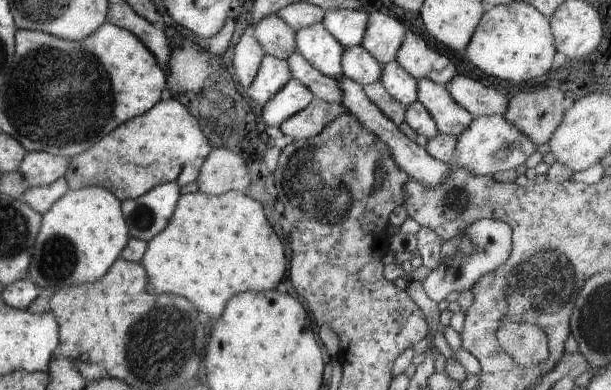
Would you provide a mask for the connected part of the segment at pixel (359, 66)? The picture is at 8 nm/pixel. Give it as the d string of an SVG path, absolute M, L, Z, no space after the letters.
M361 45L345 48L341 56L341 72L357 84L367 85L380 80L383 65Z

